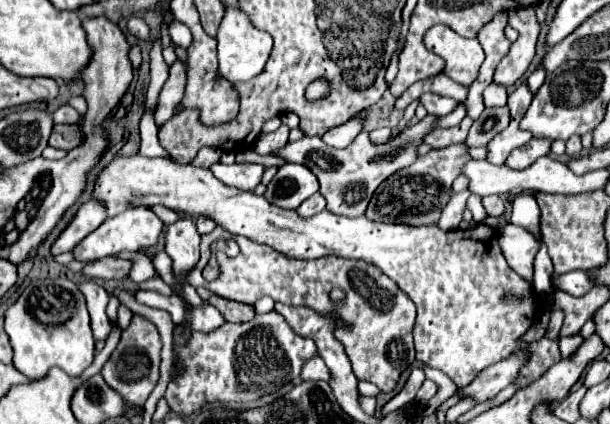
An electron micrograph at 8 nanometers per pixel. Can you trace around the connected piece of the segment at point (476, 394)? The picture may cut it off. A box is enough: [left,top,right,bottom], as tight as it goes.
[460,352,526,404]

